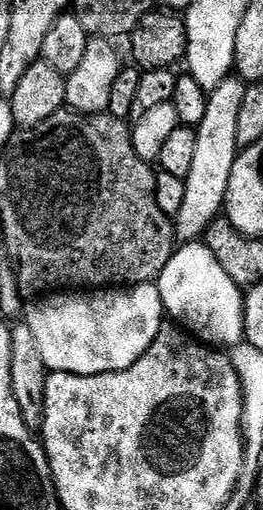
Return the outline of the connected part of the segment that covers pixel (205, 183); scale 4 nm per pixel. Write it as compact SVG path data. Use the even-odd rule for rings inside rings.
M230 76L212 90L208 98L206 115L198 126L198 145L193 165L183 181L183 201L180 211L175 216L176 232L185 241L202 238L208 228L222 214L226 200L228 183L234 169L233 155L220 149L227 149L237 133L237 123L241 105L245 97L246 84L236 76Z

